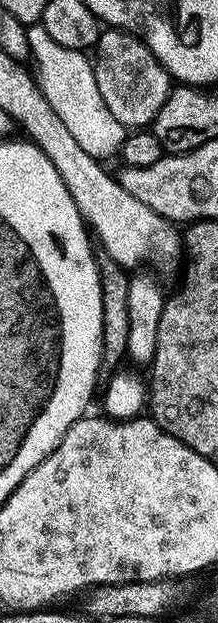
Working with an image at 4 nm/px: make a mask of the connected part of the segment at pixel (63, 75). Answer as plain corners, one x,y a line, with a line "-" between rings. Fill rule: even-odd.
42,22
30,25
27,28
27,37
30,59
35,60
33,75
49,106
57,110
57,118
65,122
69,134
73,134
73,139
79,143
81,150
85,150
85,154
96,158
113,154
115,156
126,142
129,132
121,122
113,118
108,106
102,101
88,53
69,50
69,46
60,46
53,42

